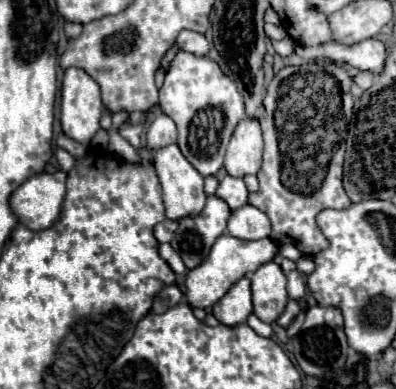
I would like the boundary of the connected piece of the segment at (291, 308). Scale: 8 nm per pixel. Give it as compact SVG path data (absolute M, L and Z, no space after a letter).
M288 300L288 304L286 304L286 310L282 312L282 316L276 320L282 328L288 328L290 326L290 322L298 316L298 312L302 310L302 306L300 306L300 302L298 300Z

